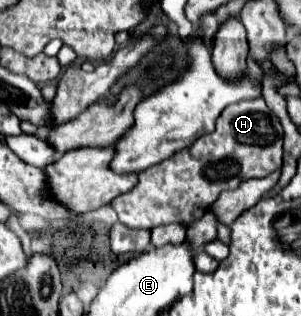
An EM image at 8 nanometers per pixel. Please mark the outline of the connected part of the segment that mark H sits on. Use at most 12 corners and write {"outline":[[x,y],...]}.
{"outline":[[265,101],[227,107],[213,133],[111,201],[127,227],[191,225],[225,189],[281,169]]}

